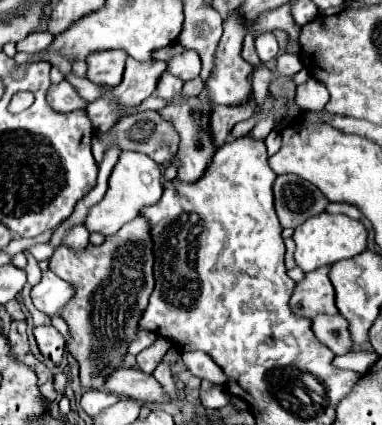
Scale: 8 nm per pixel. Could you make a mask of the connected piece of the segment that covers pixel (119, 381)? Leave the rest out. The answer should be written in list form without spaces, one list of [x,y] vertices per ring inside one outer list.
[[[115,370],[107,378],[103,390],[141,402],[169,402],[169,396],[165,394],[163,386],[153,378],[153,374],[145,374],[141,370]]]

